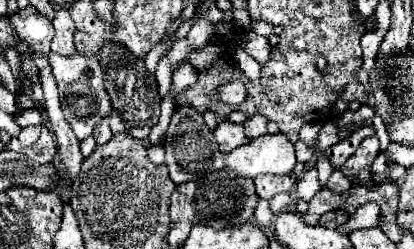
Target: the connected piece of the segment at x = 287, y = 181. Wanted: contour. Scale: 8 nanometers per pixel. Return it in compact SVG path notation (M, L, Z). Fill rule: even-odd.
M264 174L264 176L256 176L254 178L254 186L256 186L256 194L264 200L274 198L280 192L290 192L296 184L296 174L284 174L284 176L274 176L274 174Z

